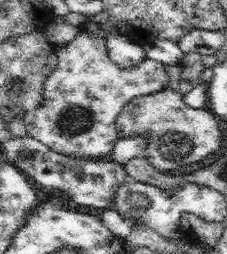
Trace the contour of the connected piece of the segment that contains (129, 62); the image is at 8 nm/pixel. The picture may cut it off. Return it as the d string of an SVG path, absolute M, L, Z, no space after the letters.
M116 26L105 35L108 57L120 68L140 65L146 59L144 46L130 40Z

